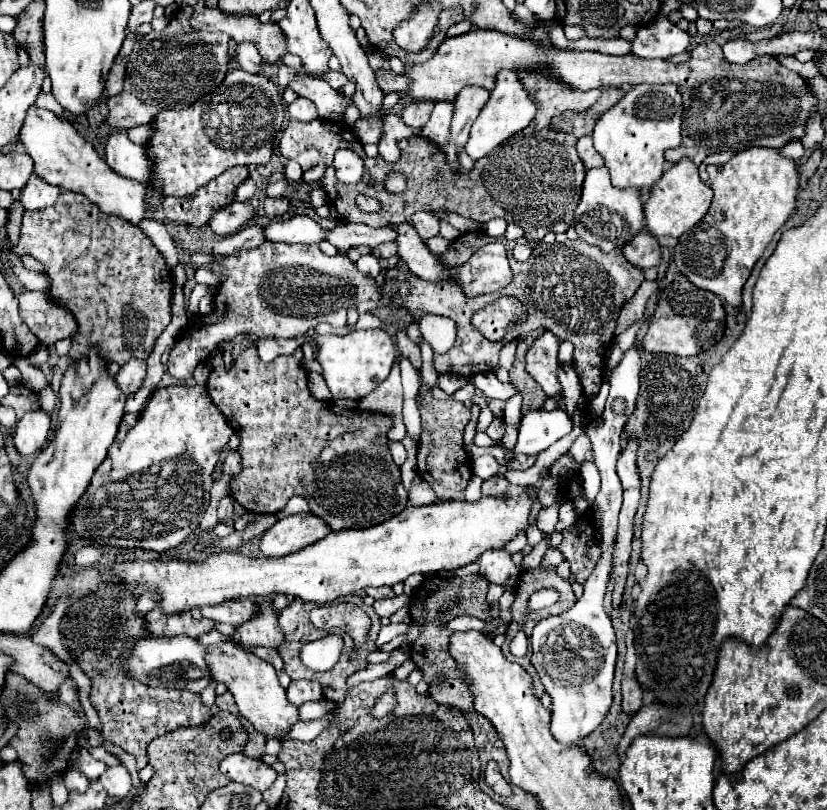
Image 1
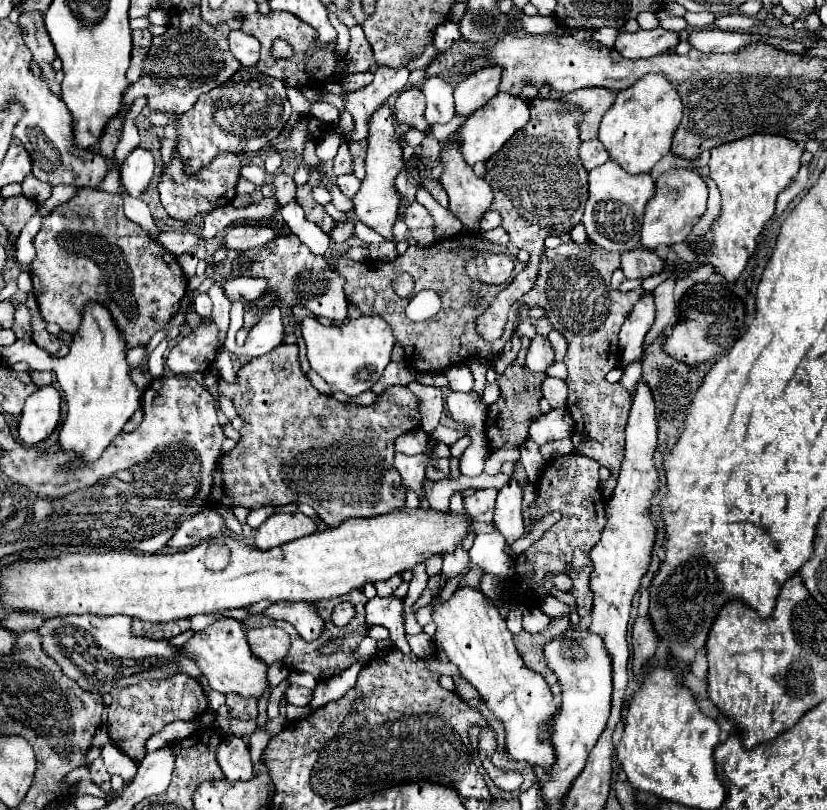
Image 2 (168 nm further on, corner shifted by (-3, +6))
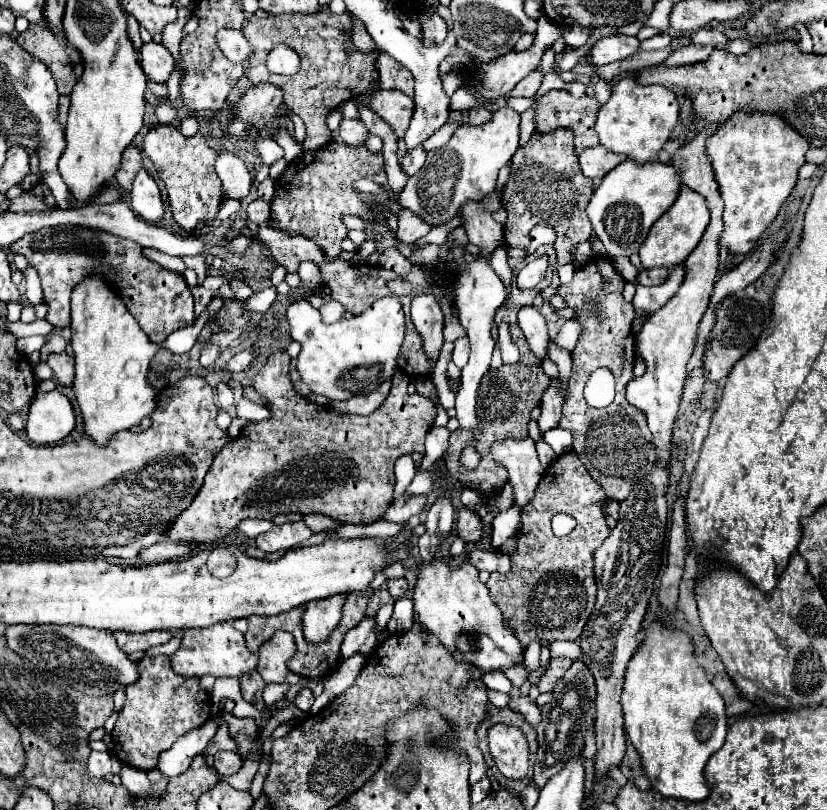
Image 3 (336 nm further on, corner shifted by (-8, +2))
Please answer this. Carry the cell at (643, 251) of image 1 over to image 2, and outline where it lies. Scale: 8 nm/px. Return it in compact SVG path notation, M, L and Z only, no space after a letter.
M637 246L633 252L621 254L621 270L627 278L649 278L661 272L665 260L657 252L649 252L647 248Z

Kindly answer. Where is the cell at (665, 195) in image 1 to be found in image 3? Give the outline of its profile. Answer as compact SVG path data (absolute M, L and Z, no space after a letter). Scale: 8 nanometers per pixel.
M682 186L680 196L674 202L674 206L650 228L648 238L642 244L642 248L638 252L640 260L642 260L642 266L646 270L658 268L658 266L674 268L676 264L684 262L686 256L690 256L690 252L698 246L708 222L710 222L710 210L706 206L704 196L694 192L694 190L690 190L690 188L686 188L686 186Z

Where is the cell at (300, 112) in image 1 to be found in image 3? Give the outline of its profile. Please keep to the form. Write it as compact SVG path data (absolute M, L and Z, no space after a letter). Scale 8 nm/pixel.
M344 118L340 122L340 136L342 136L342 140L344 140L346 146L352 146L352 148L360 146L362 148L364 142L366 142L366 138L370 136L370 132L366 130L366 126L362 122Z

